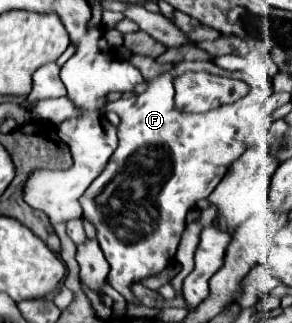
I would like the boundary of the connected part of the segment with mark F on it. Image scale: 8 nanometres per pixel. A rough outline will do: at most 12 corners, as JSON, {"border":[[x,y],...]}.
{"border":[[178,62],[108,104],[120,144],[80,196],[132,284],[174,258],[184,218],[246,150],[240,104],[174,108]]}

